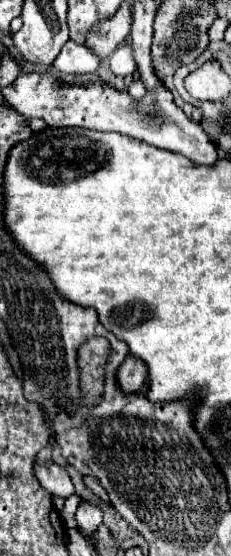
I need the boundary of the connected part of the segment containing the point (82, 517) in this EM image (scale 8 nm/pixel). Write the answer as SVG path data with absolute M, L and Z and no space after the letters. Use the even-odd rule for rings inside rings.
M81 500L75 518L77 518L77 528L79 528L83 534L93 534L93 532L97 530L97 526L101 524L101 520L103 520L103 510L101 510L101 506L95 504L95 502Z

